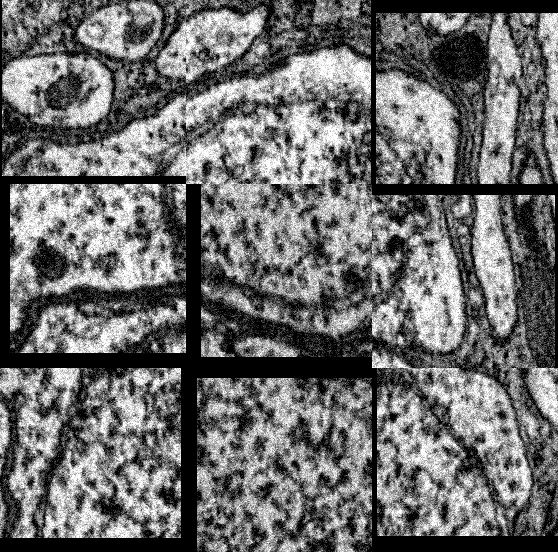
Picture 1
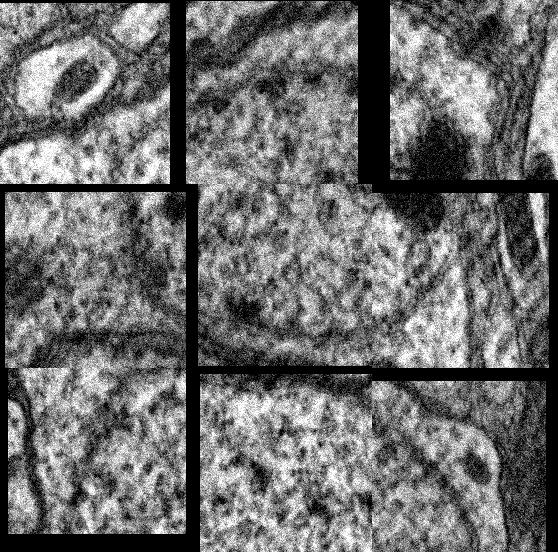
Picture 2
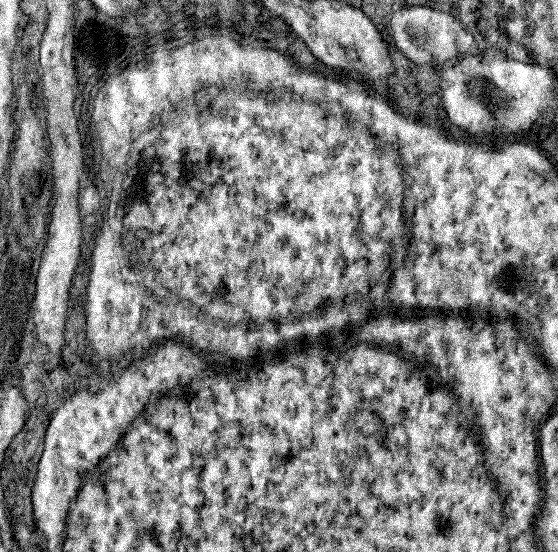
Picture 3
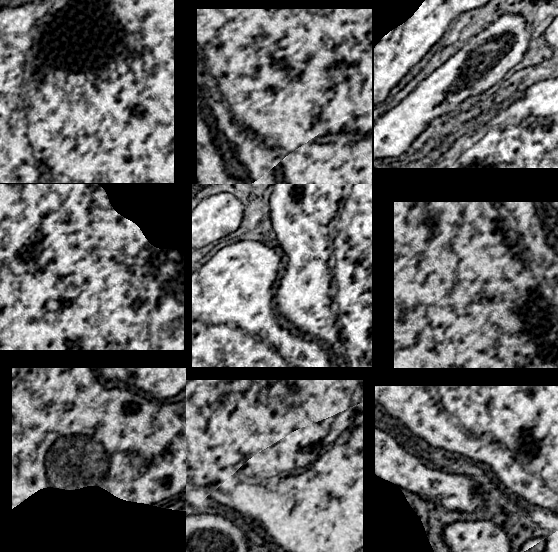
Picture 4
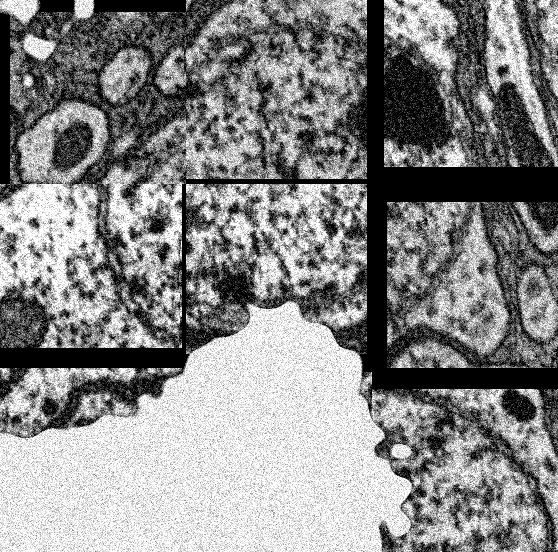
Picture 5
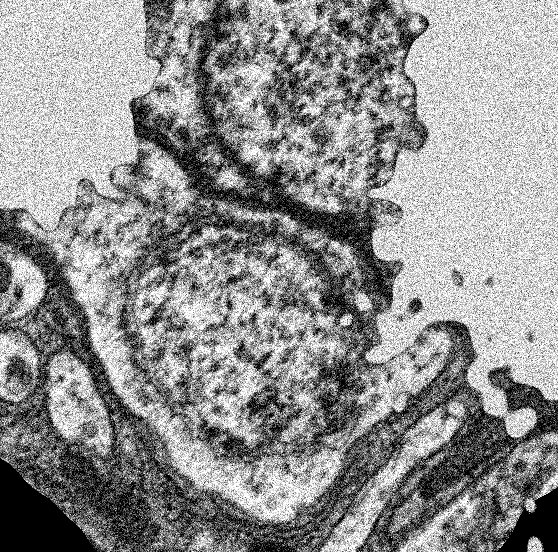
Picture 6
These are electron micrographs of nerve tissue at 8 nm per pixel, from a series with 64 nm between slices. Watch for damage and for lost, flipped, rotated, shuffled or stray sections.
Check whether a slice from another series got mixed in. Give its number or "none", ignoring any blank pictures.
none

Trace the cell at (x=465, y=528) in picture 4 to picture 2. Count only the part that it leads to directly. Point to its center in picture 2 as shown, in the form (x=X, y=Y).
(x=136, y=26)

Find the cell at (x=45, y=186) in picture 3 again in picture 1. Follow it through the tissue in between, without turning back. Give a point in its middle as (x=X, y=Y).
(x=532, y=179)

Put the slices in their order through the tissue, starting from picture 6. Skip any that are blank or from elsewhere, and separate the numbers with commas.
6, 1, 3, 2, 5, 4

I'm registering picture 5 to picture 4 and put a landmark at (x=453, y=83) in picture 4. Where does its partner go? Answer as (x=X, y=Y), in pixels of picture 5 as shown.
(x=531, y=138)

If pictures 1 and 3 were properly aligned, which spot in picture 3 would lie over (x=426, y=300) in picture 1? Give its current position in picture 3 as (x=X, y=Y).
(x=128, y=290)

